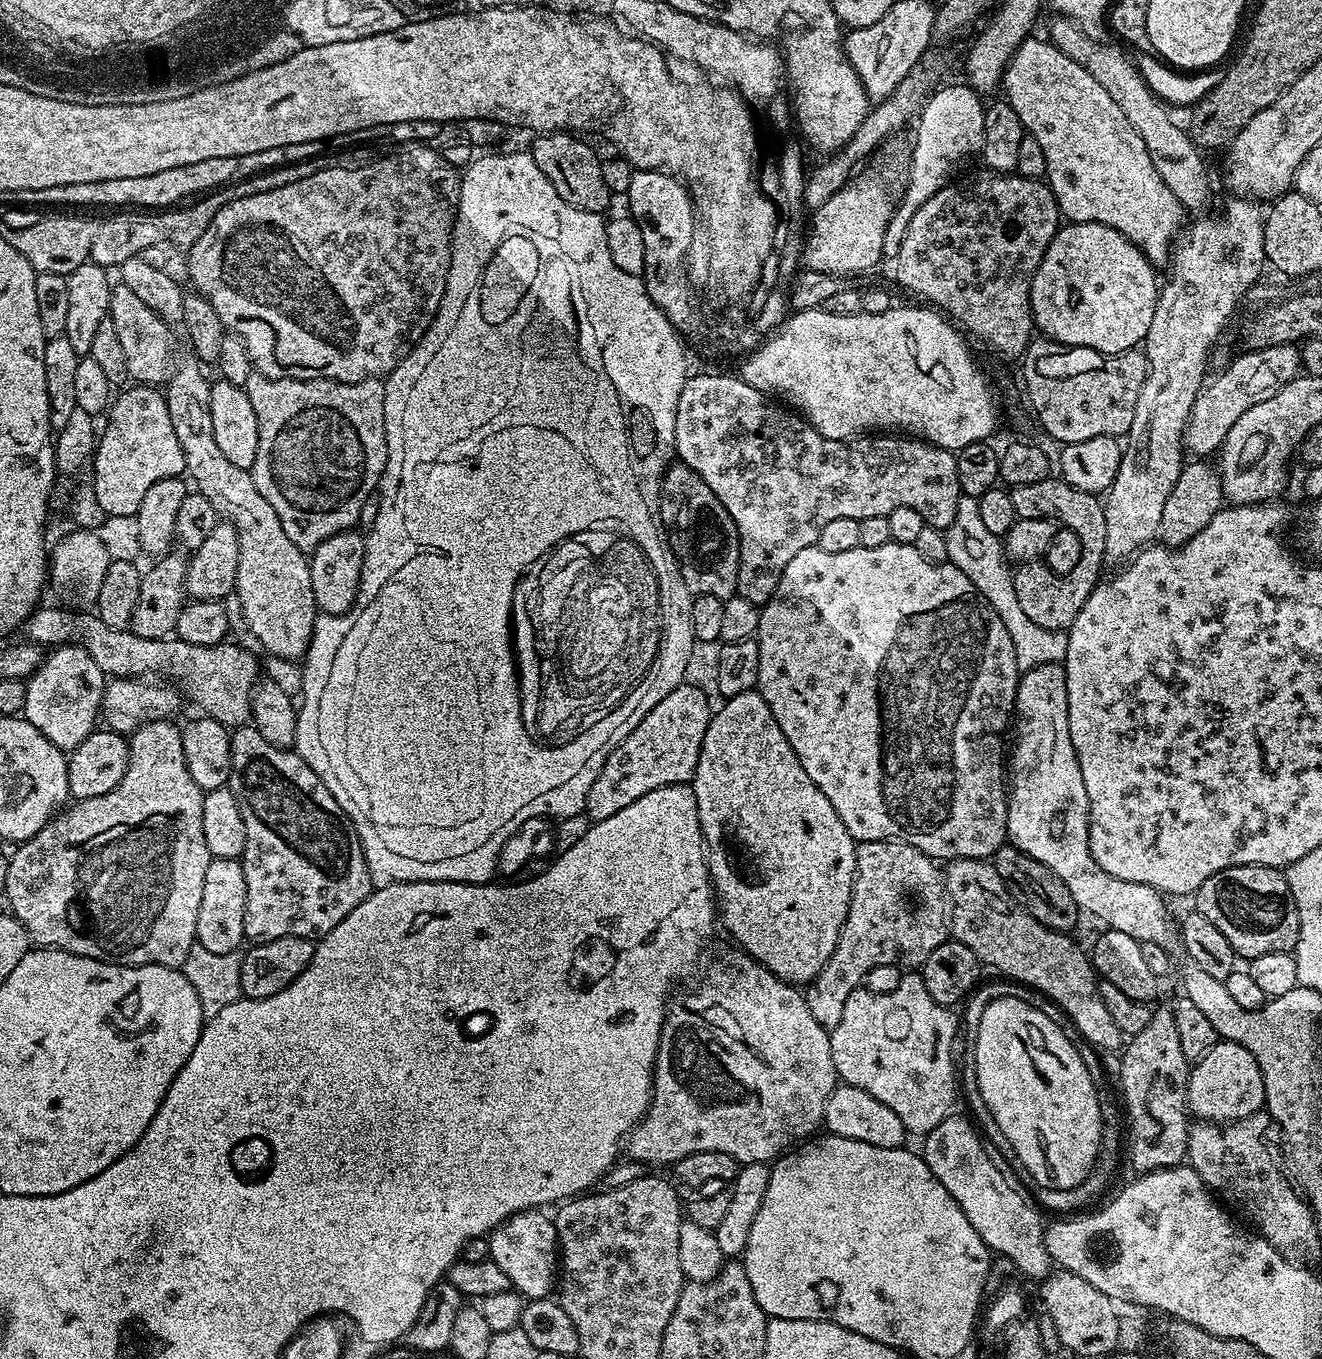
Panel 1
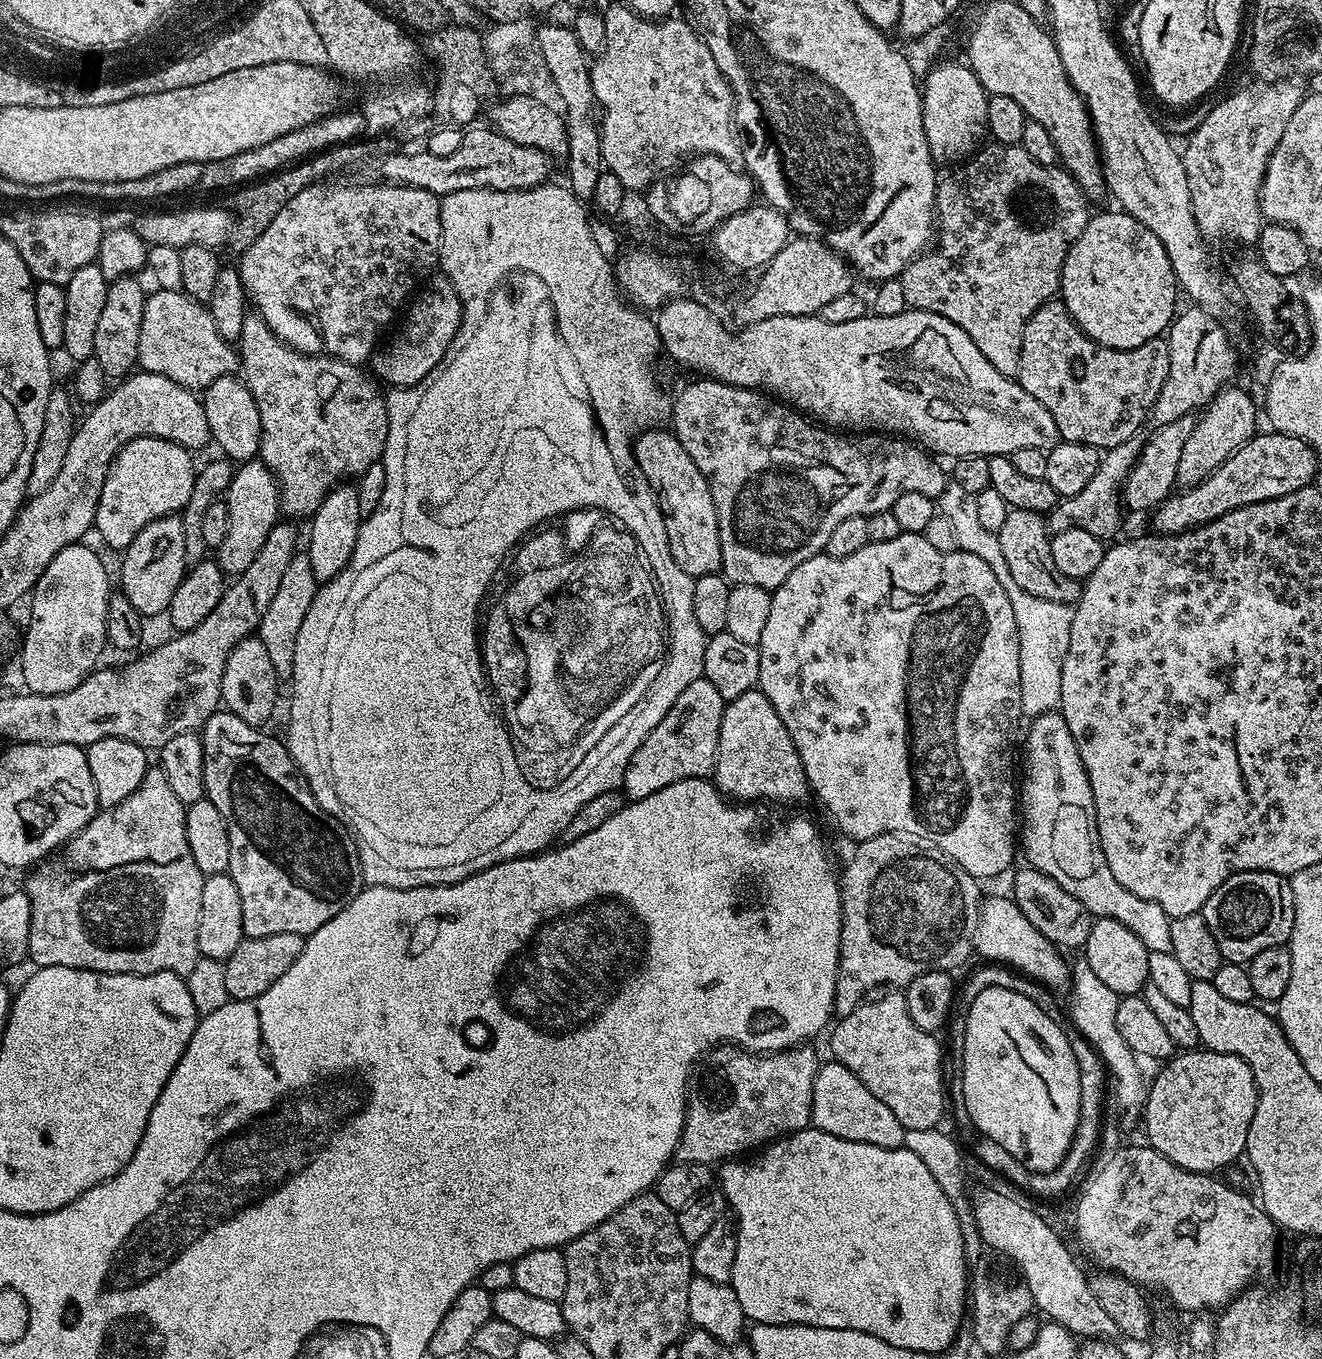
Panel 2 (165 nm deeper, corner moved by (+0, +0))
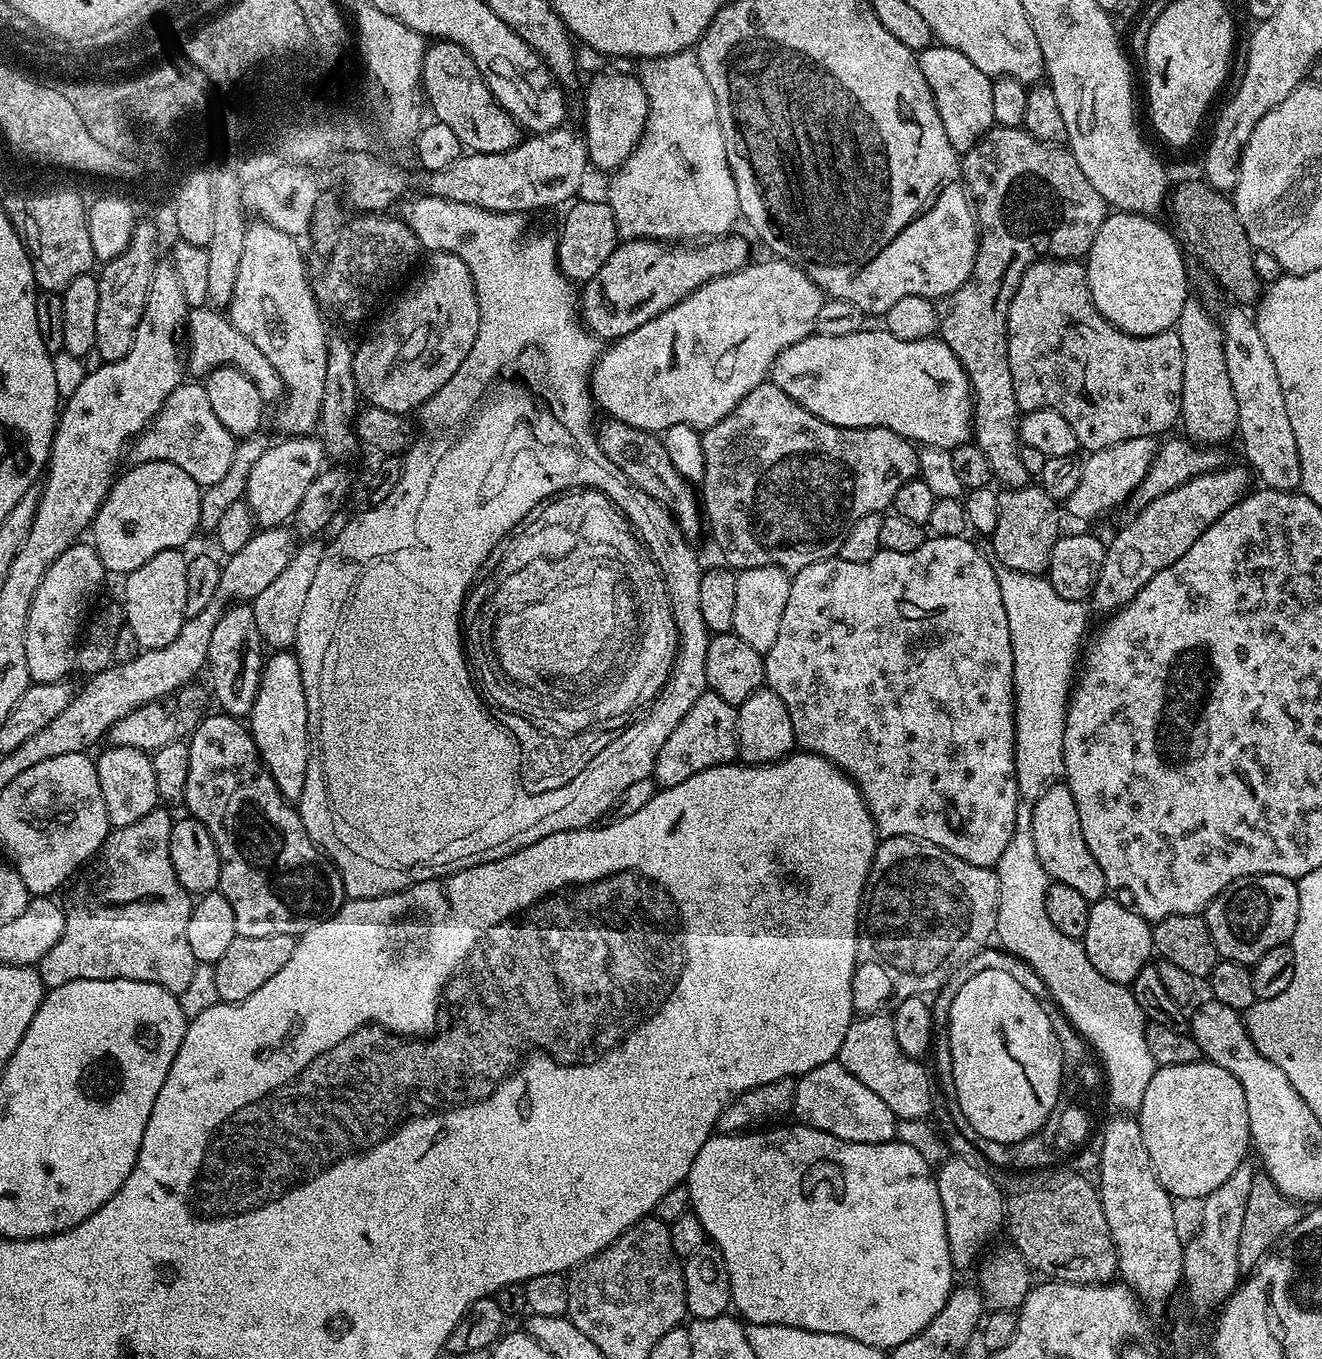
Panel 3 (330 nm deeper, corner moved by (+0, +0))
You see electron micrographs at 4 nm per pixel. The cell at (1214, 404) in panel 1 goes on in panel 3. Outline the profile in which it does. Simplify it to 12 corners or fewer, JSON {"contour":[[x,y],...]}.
{"contour":[[1130,438],[1091,453],[1066,501],[1076,520],[1127,505],[1158,444]]}

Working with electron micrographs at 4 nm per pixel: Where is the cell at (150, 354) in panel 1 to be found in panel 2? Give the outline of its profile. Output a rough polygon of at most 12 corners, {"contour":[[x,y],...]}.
{"contour":[[157,287],[138,364],[203,390],[240,368],[201,301]]}

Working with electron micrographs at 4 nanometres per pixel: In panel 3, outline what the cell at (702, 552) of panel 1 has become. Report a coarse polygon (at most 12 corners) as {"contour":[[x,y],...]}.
{"contour":[[608,418],[599,455],[667,508],[684,539],[702,508],[659,435]]}

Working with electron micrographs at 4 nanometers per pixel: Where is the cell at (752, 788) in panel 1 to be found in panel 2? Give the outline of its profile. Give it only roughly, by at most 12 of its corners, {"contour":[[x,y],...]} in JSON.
{"contour":[[766,694],[725,703],[714,783],[736,802],[809,799]]}

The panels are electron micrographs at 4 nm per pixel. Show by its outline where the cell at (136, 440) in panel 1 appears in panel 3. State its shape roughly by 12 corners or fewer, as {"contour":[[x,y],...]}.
{"contour":[[174,462],[126,468],[90,525],[105,573],[183,549],[202,488]]}

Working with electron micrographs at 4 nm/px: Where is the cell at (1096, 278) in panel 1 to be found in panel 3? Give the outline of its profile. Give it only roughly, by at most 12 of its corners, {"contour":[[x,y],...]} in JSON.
{"contour":[[1104,217],[1086,257],[1094,306],[1131,336],[1175,329],[1181,241]]}

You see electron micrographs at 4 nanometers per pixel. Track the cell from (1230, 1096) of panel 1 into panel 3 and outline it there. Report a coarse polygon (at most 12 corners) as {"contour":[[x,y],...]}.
{"contour":[[1203,1058],[1157,1067],[1138,1119],[1154,1174],[1203,1201],[1250,1152],[1246,1094]]}

